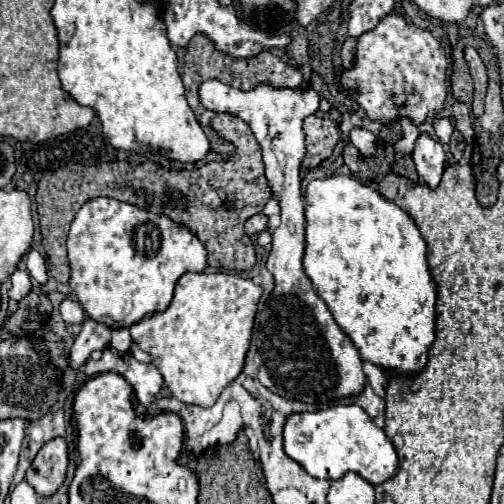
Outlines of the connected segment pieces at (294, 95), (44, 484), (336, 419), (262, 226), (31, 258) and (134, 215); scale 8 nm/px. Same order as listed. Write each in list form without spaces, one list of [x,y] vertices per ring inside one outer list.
[[[206,80],[200,84],[200,104],[216,114],[232,114],[240,120],[244,120],[256,142],[262,148],[262,160],[264,160],[264,172],[270,186],[272,196],[280,204],[280,226],[272,230],[272,250],[266,260],[266,268],[272,272],[276,286],[268,298],[268,308],[264,308],[258,314],[258,332],[256,332],[256,346],[258,354],[262,358],[262,366],[258,368],[258,380],[268,390],[276,392],[278,396],[300,400],[306,404],[330,404],[334,398],[342,396],[356,396],[362,392],[366,384],[366,376],[362,372],[362,360],[358,350],[354,348],[352,340],[340,330],[340,326],[334,322],[334,316],[330,314],[326,302],[316,294],[310,278],[304,274],[302,268],[302,240],[304,240],[304,202],[302,202],[302,180],[300,180],[300,162],[304,158],[304,132],[302,132],[302,120],[318,110],[320,96],[308,88],[308,90],[288,90],[288,88],[272,88],[268,84],[262,84],[250,92],[244,94],[228,94],[226,84],[220,80]]]
[[[64,438],[50,440],[34,458],[32,466],[26,472],[26,482],[44,498],[56,494],[64,484],[68,470],[68,446]]]
[[[336,404],[326,410],[290,414],[284,422],[284,452],[310,476],[326,480],[356,472],[376,486],[390,480],[398,470],[394,444],[358,404]]]
[[[258,214],[258,216],[252,216],[246,220],[246,234],[248,236],[260,234],[264,230],[268,230],[268,218],[264,214]]]
[[[34,248],[30,249],[25,256],[25,261],[29,275],[39,284],[46,284],[48,282],[47,270],[44,266],[44,258],[39,252]]]
[[[92,200],[80,208],[68,232],[68,260],[70,260],[70,288],[74,290],[78,302],[90,318],[108,328],[130,328],[144,316],[164,312],[172,298],[174,286],[184,272],[204,272],[206,270],[206,250],[204,246],[180,224],[172,224],[166,216],[156,216],[144,212],[132,204],[120,204],[118,200]]]

